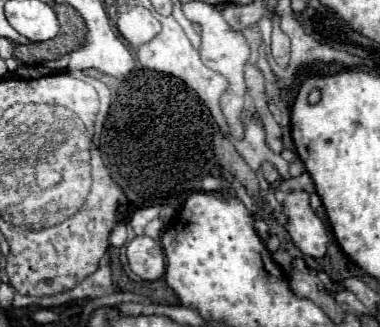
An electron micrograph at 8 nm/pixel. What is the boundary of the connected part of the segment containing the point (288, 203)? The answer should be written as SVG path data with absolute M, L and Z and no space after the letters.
M290 192L284 200L284 214L288 216L286 230L292 242L312 258L324 256L328 250L328 236L322 220L308 206L308 192Z

